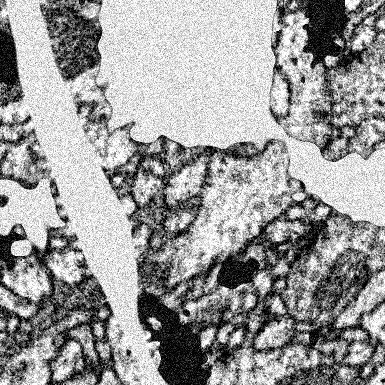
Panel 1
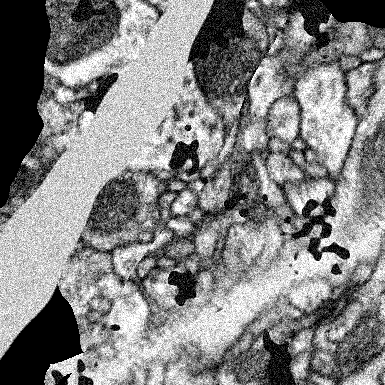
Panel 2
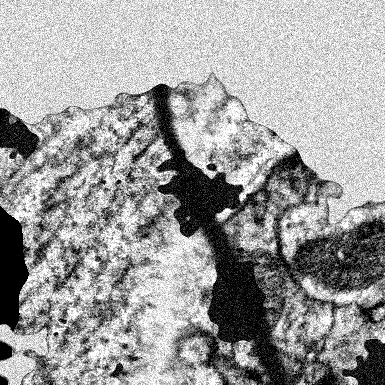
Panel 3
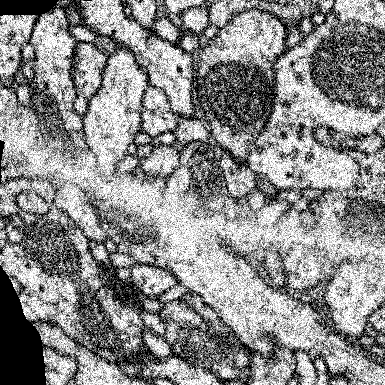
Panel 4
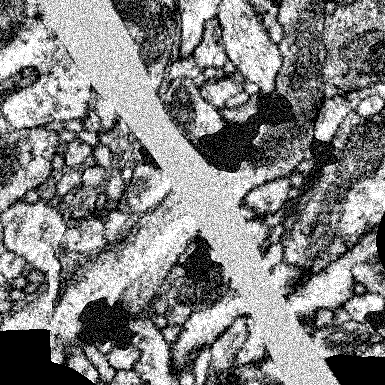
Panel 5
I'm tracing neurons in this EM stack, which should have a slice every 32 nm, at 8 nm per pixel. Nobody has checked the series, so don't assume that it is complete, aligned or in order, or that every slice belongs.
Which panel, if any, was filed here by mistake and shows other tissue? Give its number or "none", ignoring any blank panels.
3

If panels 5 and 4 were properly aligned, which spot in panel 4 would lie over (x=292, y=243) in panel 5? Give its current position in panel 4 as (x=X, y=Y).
(x=130, y=328)

